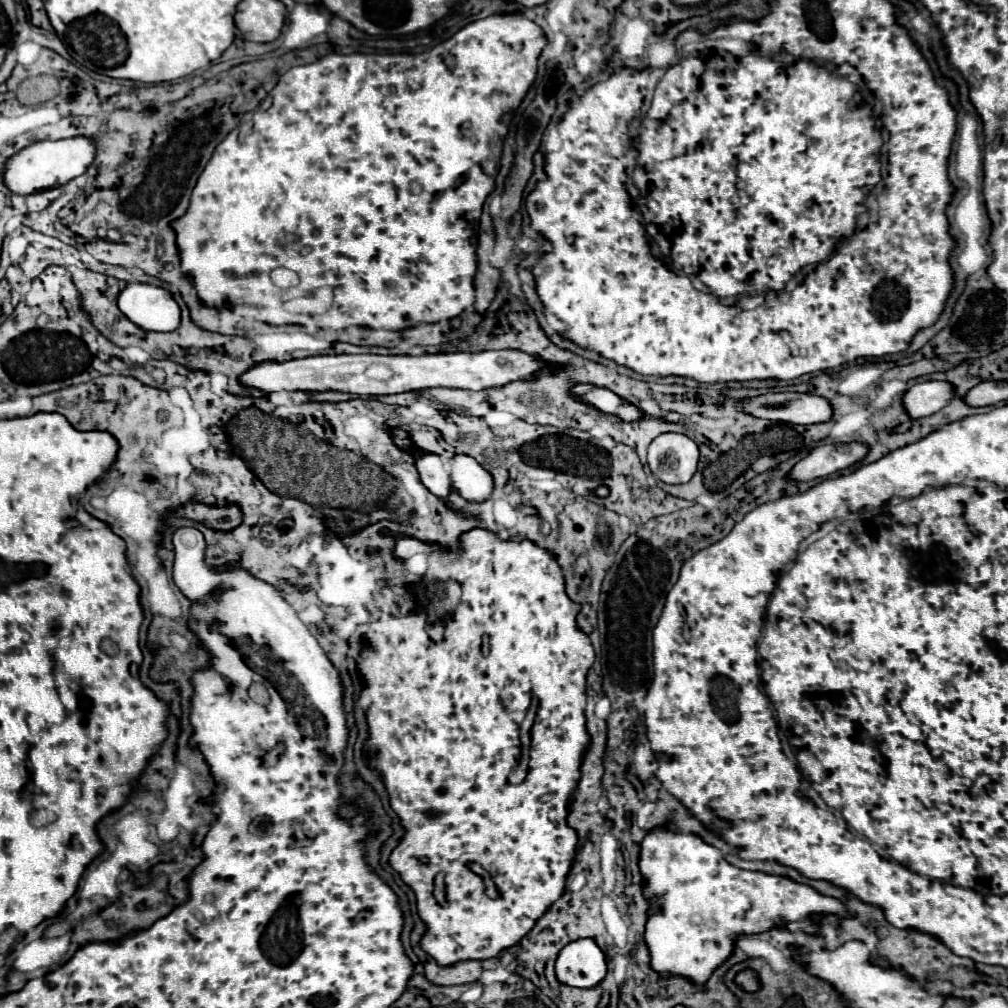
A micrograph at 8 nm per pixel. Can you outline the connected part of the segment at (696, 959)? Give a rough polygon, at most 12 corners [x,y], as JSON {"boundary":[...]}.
{"boundary":[[665,828],[641,844],[651,966],[697,984],[733,934],[835,898]]}

